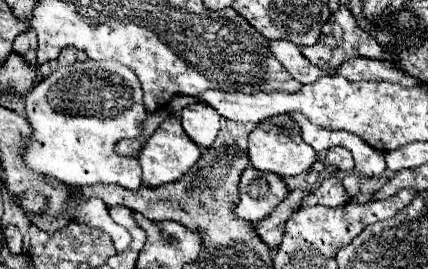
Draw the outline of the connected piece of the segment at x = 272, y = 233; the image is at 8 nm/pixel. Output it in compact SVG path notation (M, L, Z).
M290 191L290 195L280 203L280 207L276 207L268 217L264 217L262 221L254 223L254 231L256 235L270 247L270 249L278 249L280 239L284 235L284 223L288 221L288 217L296 211L296 203L300 203L300 195L304 195L302 191Z

